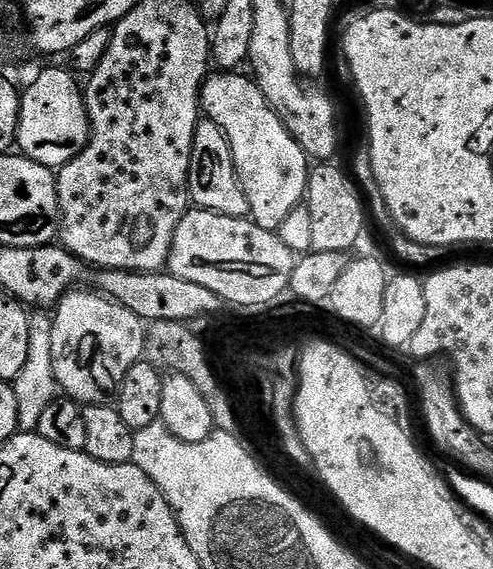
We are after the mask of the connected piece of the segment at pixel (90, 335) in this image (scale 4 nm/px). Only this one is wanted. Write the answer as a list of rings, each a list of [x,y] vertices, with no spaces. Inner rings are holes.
[[[71,291],[58,302],[53,310],[54,326],[52,327],[52,367],[54,368],[54,378],[58,381],[59,390],[65,396],[74,398],[75,401],[83,406],[101,405],[109,402],[115,396],[120,387],[120,383],[124,379],[124,375],[128,375],[128,367],[132,367],[136,362],[143,360],[146,352],[146,330],[147,326],[141,319],[133,313],[128,307],[118,304],[117,301],[111,301],[109,297],[101,292],[93,291],[94,293],[78,293],[79,291]]]

